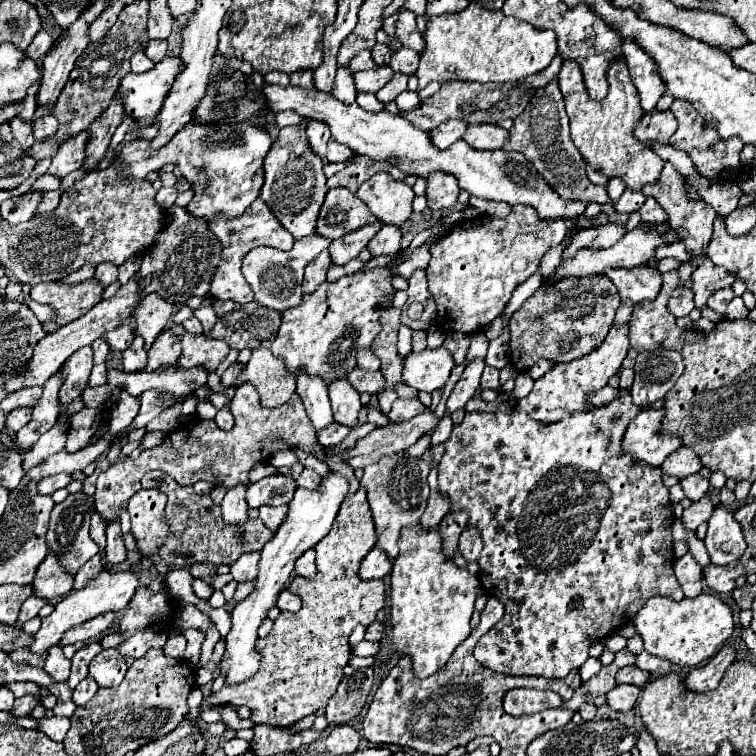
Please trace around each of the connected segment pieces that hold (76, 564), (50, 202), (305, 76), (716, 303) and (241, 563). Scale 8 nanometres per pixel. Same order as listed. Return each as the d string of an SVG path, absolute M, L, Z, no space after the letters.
M76 492L76 494L68 494L68 498L64 502L56 504L50 514L50 526L48 526L48 534L46 534L48 546L60 558L64 568L72 570L72 574L76 574L86 560L90 560L94 554L98 554L98 546L88 534L92 512L94 512L94 498L84 492Z
M54 190L54 192L44 192L38 208L36 208L36 214L42 214L42 212L52 212L60 202L60 190Z
M304 70L304 72L296 72L296 74L290 74L290 84L292 86L298 86L298 88L310 88L312 86L312 72Z
M722 288L722 290L714 292L714 294L708 298L708 308L714 310L714 312L718 312L718 314L724 314L724 310L726 310L726 306L728 306L728 302L730 302L732 298L734 298L732 288Z
M242 554L234 564L230 564L230 574L236 582L252 582L256 578L260 554Z

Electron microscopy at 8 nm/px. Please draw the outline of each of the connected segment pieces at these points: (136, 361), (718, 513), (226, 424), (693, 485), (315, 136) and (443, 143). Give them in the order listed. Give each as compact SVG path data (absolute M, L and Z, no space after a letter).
M140 336L134 338L134 342L124 350L124 370L140 370L146 366L146 350L144 350L144 340Z
M720 506L708 520L708 534L704 538L712 564L730 564L736 562L744 550L746 542L742 536L740 524L734 520L728 508Z
M226 404L226 406L224 406L223 408L220 408L214 419L217 426L222 430L231 430L234 426L234 418L227 406L228 404Z
M694 474L692 478L684 478L682 482L682 488L684 488L684 494L686 494L686 498L690 498L692 502L696 502L696 500L700 500L706 492L708 492L708 480L706 478L702 478L700 474Z
M304 118L300 124L304 124L304 128L306 128L310 150L324 160L324 156L326 156L326 142L330 140L328 126L324 126L324 122L320 122L320 120L308 120L308 118Z
M448 120L448 122L442 122L436 132L430 130L430 138L432 142L436 142L436 146L440 150L452 146L456 140L460 140L464 136L464 132L468 130L468 124L462 122L462 120Z

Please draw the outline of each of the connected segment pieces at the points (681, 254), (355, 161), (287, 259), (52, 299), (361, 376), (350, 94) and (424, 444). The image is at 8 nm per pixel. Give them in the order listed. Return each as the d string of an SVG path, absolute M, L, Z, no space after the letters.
M674 242L672 246L664 246L664 250L660 250L660 260L666 258L666 256L672 256L672 258L678 258L680 262L688 262L688 250L686 246L680 242Z
M352 156L350 160L346 160L344 170L340 170L332 178L328 178L328 188L344 186L344 188L356 192L362 182L366 182L370 176L374 176L376 172L382 172L382 170L388 172L394 180L404 180L404 176L406 176L404 172L400 172L384 162L374 162L368 156Z
M316 234L312 238L296 240L294 248L290 252L280 252L280 250L264 248L264 246L258 246L258 248L250 250L242 260L242 274L244 274L246 282L250 284L250 288L254 292L254 302L262 304L264 308L278 310L278 312L284 312L292 306L298 306L300 300L302 300L300 282L302 282L304 266L308 262L312 262L328 246L330 246L330 242Z
M94 278L70 286L58 282L44 282L32 286L30 298L42 304L50 304L54 308L54 318L44 324L46 332L54 332L62 324L84 316L96 302L100 302L102 290L104 288Z
M360 368L352 370L352 374L348 374L348 382L352 382L352 386L358 392L370 392L370 394L380 394L386 386L382 372L364 372Z
M338 68L338 74L336 74L336 80L334 80L332 96L338 98L338 100L344 102L344 104L356 102L356 88L354 88L354 80L352 80L352 74L350 74L350 72Z
M424 434L424 438L420 438L416 444L412 444L408 450L404 450L406 458L418 458L426 448L430 446L430 434Z

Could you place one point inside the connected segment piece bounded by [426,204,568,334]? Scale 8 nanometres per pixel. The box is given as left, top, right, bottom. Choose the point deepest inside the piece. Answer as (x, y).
(474, 269)

